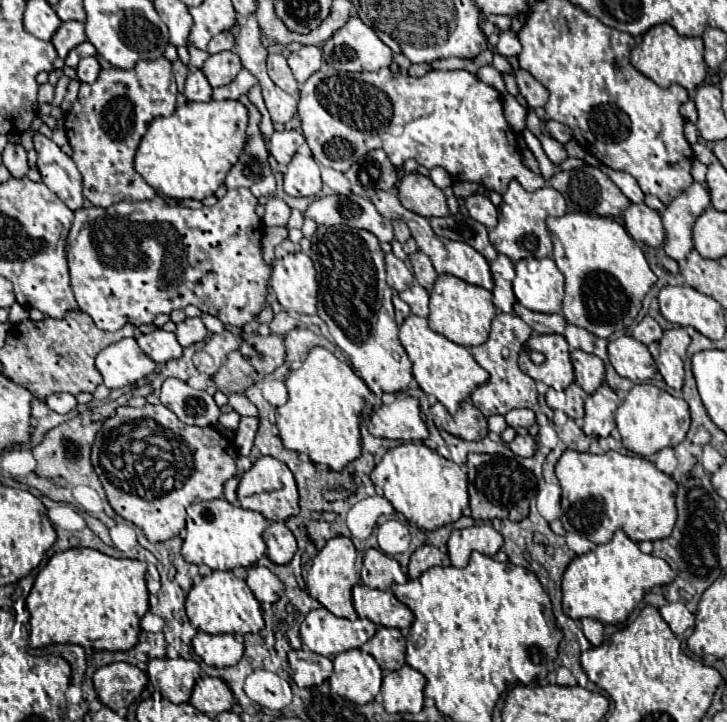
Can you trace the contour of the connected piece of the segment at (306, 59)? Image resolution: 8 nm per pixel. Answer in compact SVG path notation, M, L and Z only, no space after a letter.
M302 46L288 54L288 64L292 68L294 78L304 84L316 70L322 66L322 52L318 46Z

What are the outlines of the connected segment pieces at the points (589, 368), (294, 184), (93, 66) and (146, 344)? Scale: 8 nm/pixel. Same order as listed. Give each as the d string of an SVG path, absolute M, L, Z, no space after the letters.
M582 350L570 352L572 366L576 372L576 384L582 386L584 392L592 394L604 382L604 364L598 356L586 354Z
M304 144L284 172L284 192L290 196L316 196L322 190L320 166Z
M94 56L82 58L80 64L78 64L78 68L76 68L78 80L80 80L80 82L88 82L88 84L92 84L92 82L96 80L98 72L100 72L100 64L98 64L98 60L96 60Z
M154 330L150 334L142 334L138 338L138 346L148 354L154 362L168 362L172 358L182 356L182 346L178 344L176 336L166 330Z

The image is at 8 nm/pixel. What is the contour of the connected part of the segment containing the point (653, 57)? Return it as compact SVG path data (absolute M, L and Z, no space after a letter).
M658 24L644 34L640 46L632 50L632 66L648 76L658 86L680 84L688 92L698 88L706 78L706 62L704 62L704 42L700 38L680 36L670 24Z

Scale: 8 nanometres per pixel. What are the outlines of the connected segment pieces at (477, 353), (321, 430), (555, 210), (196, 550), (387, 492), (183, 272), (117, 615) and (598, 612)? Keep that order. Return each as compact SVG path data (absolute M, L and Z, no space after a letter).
M498 312L492 320L490 338L480 346L468 348L468 352L474 356L474 360L490 374L490 378L470 394L470 402L484 416L492 416L492 414L504 416L506 412L510 412L514 408L536 408L538 406L536 382L528 374L524 374L516 362L518 352L522 348L522 342L526 342L530 336L532 336L532 328L522 318L518 318L516 314Z
M312 348L304 360L304 364L290 372L286 378L288 388L288 402L280 408L276 408L276 426L280 424L280 438L288 450L294 452L306 452L312 462L326 464L332 470L342 470L348 462L356 460L362 452L362 438L360 425L362 413L371 412L372 406L367 402L370 396L368 386L364 380L350 368L350 364L338 360L330 350L326 348Z
M512 180L502 196L498 210L498 226L490 230L490 242L500 254L508 256L512 262L518 262L522 258L552 256L552 238L546 228L546 218L562 216L566 212L566 200L558 190L546 184L536 192L528 192L522 188L522 184L518 184L518 180Z
M224 498L194 502L186 508L186 512L186 538L182 546L182 556L186 562L206 564L212 570L232 570L236 566L250 568L266 554L262 532L270 522L260 512L234 506Z
M408 442L390 448L370 478L374 486L382 490L384 498L394 506L394 510L404 514L408 522L414 522L422 530L436 530L456 522L462 516L462 510L468 506L468 480L464 470L424 444Z
M248 188L228 190L214 206L198 210L168 206L162 196L146 202L118 202L110 208L80 208L74 212L74 224L66 240L72 290L82 312L86 312L100 330L120 330L126 322L140 326L152 324L158 314L184 310L188 304L216 316L226 326L242 328L254 322L264 308L266 282L270 268L262 260L262 220L256 214L256 196Z
M70 548L58 552L40 570L34 588L26 598L30 610L30 646L42 648L48 644L78 644L100 650L130 650L138 642L140 618L148 612L149 591L146 588L146 562L110 558L92 548Z
M618 530L610 542L576 556L568 564L562 576L562 608L570 618L596 618L604 624L620 624L648 590L670 584L674 578L674 570L662 558L644 554L636 542Z

